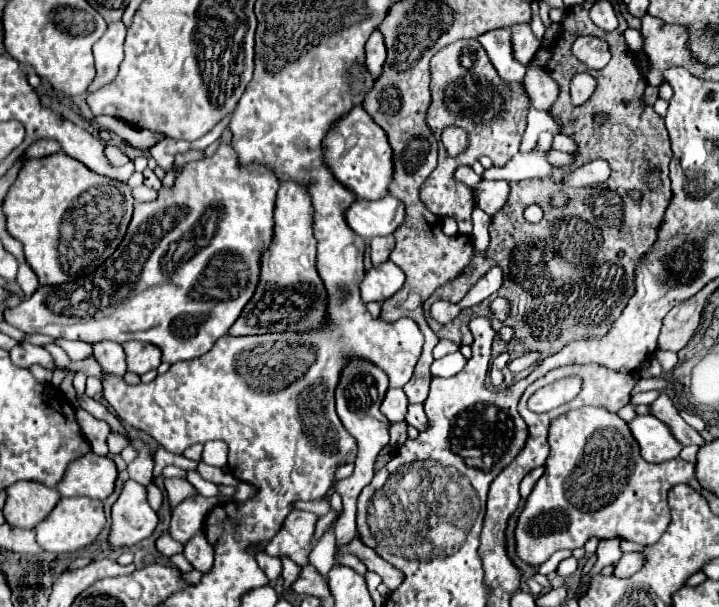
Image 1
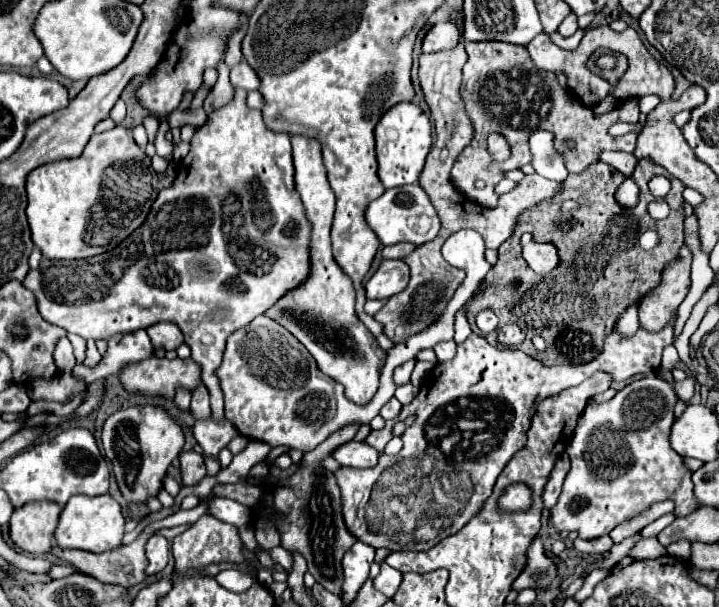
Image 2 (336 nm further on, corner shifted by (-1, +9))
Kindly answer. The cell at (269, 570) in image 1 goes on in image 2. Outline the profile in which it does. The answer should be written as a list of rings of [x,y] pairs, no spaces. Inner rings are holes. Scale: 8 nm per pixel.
[[[201,385],[193,391],[193,399],[191,399],[191,413],[195,421],[207,421],[211,417],[211,407],[209,407],[209,393],[207,389]]]

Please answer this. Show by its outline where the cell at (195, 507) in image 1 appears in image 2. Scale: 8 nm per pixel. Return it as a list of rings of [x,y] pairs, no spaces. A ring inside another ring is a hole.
[[[215,419],[211,421],[197,421],[193,427],[193,435],[197,439],[197,443],[203,449],[203,459],[205,457],[219,457],[219,451],[223,447],[227,447],[227,443],[237,435],[237,429],[225,421],[225,423],[217,423]]]

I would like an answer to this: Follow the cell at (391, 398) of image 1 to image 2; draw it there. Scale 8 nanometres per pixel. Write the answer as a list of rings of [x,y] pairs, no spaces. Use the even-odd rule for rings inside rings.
[[[407,361],[407,363],[399,365],[399,367],[393,371],[393,381],[395,381],[397,387],[411,383],[411,371],[413,371],[413,367],[415,367],[415,361]]]

